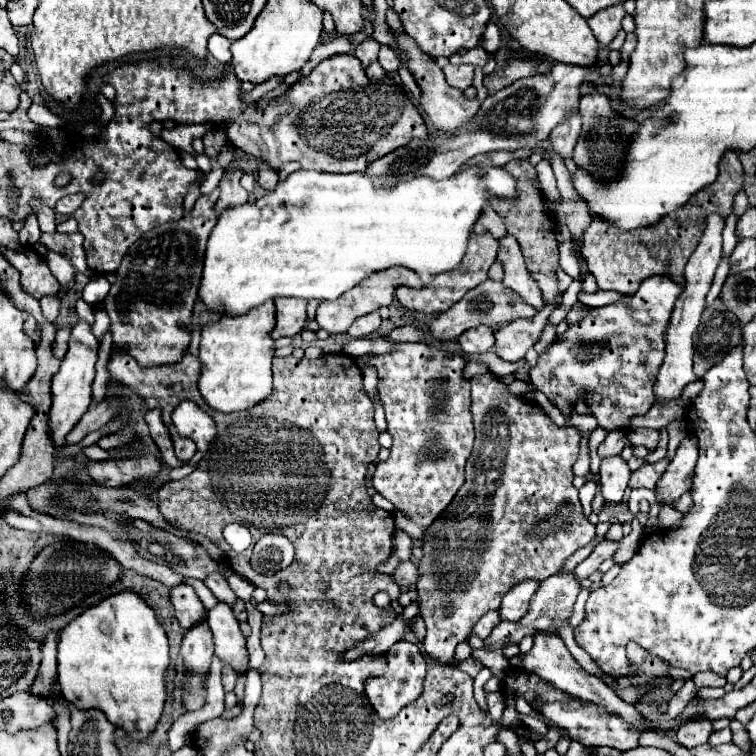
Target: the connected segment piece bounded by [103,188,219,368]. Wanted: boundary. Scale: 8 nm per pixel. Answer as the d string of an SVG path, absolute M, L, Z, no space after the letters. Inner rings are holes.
M219 188L207 196L201 196L193 210L181 220L149 230L145 236L141 236L141 240L129 246L129 252L115 272L115 282L111 284L111 290L103 302L111 318L109 328L113 336L113 348L125 348L125 352L129 352L137 364L145 364L147 368L149 364L177 364L177 360L181 360L181 356L189 350L191 334L187 328L193 316L193 306L197 302L197 288L201 284L201 260L205 258L207 238L217 224L217 214L213 212L217 198Z

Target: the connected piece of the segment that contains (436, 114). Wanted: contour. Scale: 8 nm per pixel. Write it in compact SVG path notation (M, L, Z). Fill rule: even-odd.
M393 32L393 38L395 38L395 44L397 44L397 46L391 46L391 48L407 54L407 70L411 72L411 76L413 76L415 82L417 82L417 86L421 88L421 106L423 106L423 110L427 112L427 116L431 118L431 122L435 124L435 128L437 128L439 132L443 132L443 134L455 132L463 122L471 120L471 118L477 114L477 110L479 110L479 100L475 100L475 98L473 98L473 100L467 100L461 90L451 88L451 86L447 84L447 80L445 80L441 68L439 68L429 56L425 56L425 52L421 52L421 50L417 48L417 44L415 44L413 38L409 38L407 34L397 34L397 32Z

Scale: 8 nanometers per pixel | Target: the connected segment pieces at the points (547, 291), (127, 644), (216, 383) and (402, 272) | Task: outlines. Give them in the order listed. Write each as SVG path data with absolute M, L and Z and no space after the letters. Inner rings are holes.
M511 160L505 166L515 178L517 178L517 192L519 196L515 200L493 200L493 210L503 218L507 232L511 236L517 238L521 250L523 250L523 258L527 264L527 270L531 272L531 276L537 280L541 292L543 292L543 300L545 304L553 302L557 298L557 240L555 240L555 220L551 216L547 216L543 212L543 202L539 192L531 186L529 176L535 176L535 168L529 164L529 160Z
M121 592L111 596L91 610L77 616L59 634L59 690L61 696L79 710L101 710L115 728L121 728L135 742L143 742L155 732L167 702L167 670L169 670L169 642L163 626L157 622L155 612L135 592Z
M267 300L265 304L251 308L245 316L235 316L233 320L217 320L213 324L205 324L199 342L199 358L203 362L201 378L199 378L199 392L203 394L205 402L219 412L237 412L245 410L271 394L271 358L275 354L275 340L269 338L269 332L275 324L275 302Z
M389 268L385 272L375 272L373 276L369 276L367 280L363 280L359 286L355 286L353 290L345 292L343 296L339 296L333 302L321 302L321 306L317 308L317 324L327 330L329 334L339 334L339 332L347 332L347 328L353 324L353 320L357 320L359 316L365 316L369 312L379 310L379 306L389 306L395 300L395 290L397 286L409 286L409 288L425 288L427 284L411 270L407 268Z

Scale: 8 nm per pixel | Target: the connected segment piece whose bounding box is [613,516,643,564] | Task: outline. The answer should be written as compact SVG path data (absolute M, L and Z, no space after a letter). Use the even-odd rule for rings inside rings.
M636 516L633 518L631 525L633 528L631 534L621 540L617 552L613 554L613 562L615 562L615 564L625 564L625 562L629 562L629 560L635 556L635 552L639 550L639 544L641 544L641 540L643 540L643 528L641 528L641 524Z

